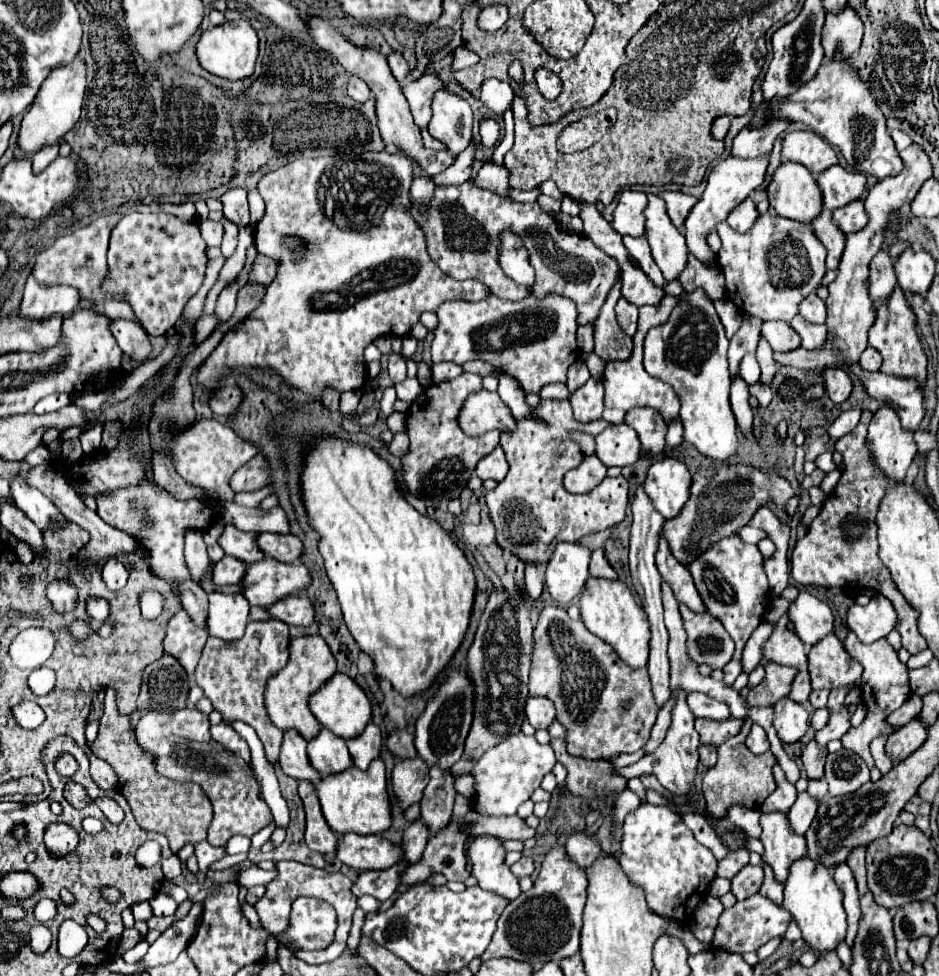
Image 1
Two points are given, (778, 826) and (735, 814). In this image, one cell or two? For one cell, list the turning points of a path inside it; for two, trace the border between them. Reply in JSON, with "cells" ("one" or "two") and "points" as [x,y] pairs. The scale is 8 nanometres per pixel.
{"cells":"two","points":[[759,838],[762,832],[762,828],[760,825],[761,813]]}

